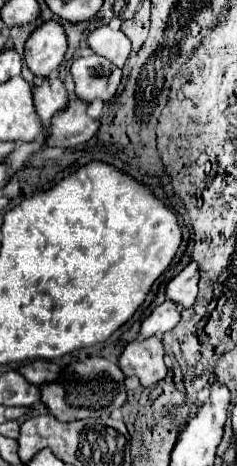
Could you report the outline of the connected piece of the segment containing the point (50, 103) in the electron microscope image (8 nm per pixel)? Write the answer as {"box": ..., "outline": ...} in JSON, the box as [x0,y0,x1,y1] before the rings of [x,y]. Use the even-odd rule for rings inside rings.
{"box":[34,77,68,125],"outline":[[[48,77],[42,81],[40,87],[34,87],[36,113],[40,115],[44,125],[48,125],[54,115],[64,111],[68,107],[68,101],[68,91],[64,89],[64,83],[58,77]]]}

